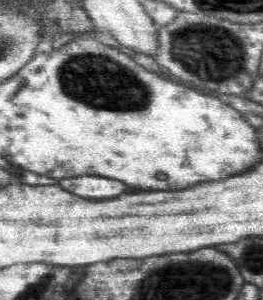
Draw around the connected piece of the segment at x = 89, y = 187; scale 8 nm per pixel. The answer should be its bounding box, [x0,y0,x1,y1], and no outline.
[59,175,127,199]

